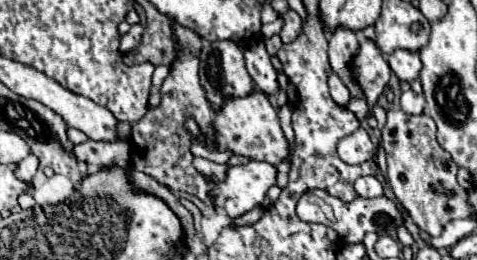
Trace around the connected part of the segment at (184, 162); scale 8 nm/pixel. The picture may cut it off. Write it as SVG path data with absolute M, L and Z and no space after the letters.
M173 24L173 28L175 28L175 38L179 40L179 56L173 62L171 74L165 78L165 82L161 86L161 104L157 108L149 110L139 122L133 124L131 166L139 172L149 174L151 178L155 178L157 182L165 184L167 188L171 188L175 192L193 194L193 196L201 198L203 202L211 202L209 200L211 182L209 182L209 178L201 176L191 166L193 156L189 152L189 146L193 144L193 140L183 128L185 116L193 116L197 120L201 132L207 136L213 136L213 126L211 126L213 108L207 104L203 88L199 84L199 76L197 76L201 38L193 30L183 28L179 24Z

